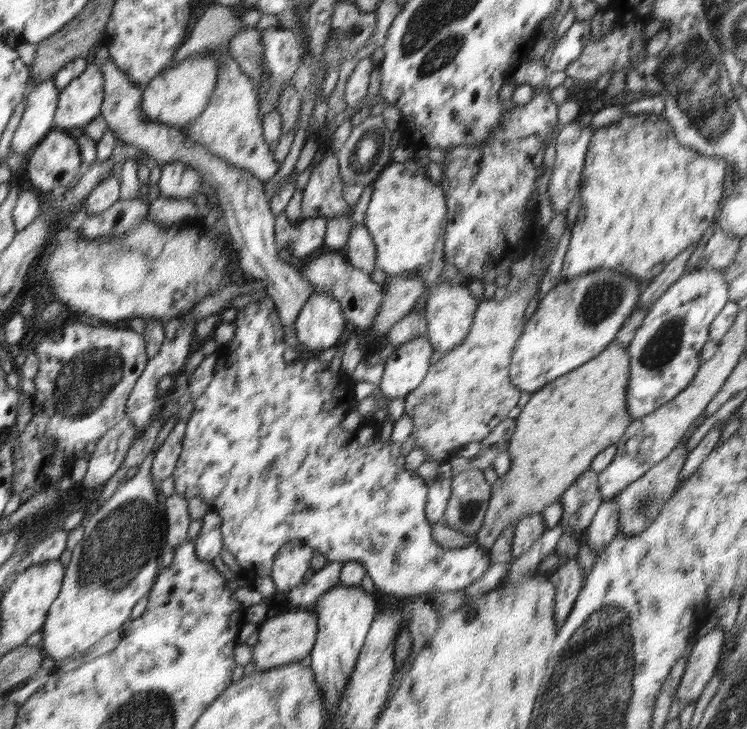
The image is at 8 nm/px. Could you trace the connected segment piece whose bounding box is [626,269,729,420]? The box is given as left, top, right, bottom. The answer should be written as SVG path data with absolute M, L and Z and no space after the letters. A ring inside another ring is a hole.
M696 269L692 272L685 271L685 273L676 281L656 302L647 310L646 316L640 325L640 328L636 329L635 337L631 340L630 344L628 344L627 351L629 354L629 363L630 363L630 376L626 391L627 398L627 409L629 415L633 418L633 420L642 418L651 412L654 412L659 406L670 402L675 396L678 396L680 392L684 390L694 378L696 371L700 366L700 354L702 352L702 348L704 348L704 344L709 340L709 326L713 321L713 318L722 310L722 307L727 303L729 286L725 281L725 274L721 269Z

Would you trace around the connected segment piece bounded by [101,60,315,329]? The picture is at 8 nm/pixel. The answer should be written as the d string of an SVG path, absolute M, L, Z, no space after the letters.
M112 62L101 66L104 79L102 118L108 123L108 128L114 133L115 139L143 150L151 161L147 164L150 170L156 166L174 161L185 162L197 170L202 178L216 191L219 206L223 210L226 228L231 238L231 244L236 249L237 265L249 276L267 282L267 295L277 308L282 329L292 326L300 309L315 291L314 285L307 282L304 275L288 262L281 261L277 256L275 246L275 216L270 209L270 200L264 194L266 182L258 180L251 172L236 168L225 160L213 155L206 147L187 141L178 127L167 127L162 124L146 122L140 110L144 86L136 86Z

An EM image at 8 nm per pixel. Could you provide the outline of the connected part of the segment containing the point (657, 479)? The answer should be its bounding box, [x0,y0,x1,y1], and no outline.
[616,434,690,536]

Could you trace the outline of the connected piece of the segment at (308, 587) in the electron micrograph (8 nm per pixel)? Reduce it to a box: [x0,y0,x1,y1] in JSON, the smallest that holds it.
[285,562,342,607]

